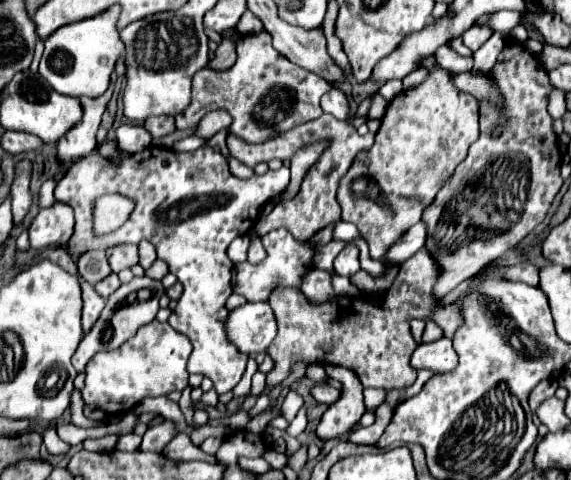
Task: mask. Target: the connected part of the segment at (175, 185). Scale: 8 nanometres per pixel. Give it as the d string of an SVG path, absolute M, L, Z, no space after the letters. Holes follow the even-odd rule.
M148 147L140 153L130 155L124 163L120 165L108 165L98 151L90 153L88 157L76 161L66 177L58 183L56 187L56 199L70 205L74 209L76 217L76 227L74 235L68 241L70 249L74 253L86 253L90 249L106 249L118 243L140 243L142 239L148 239L156 251L158 259L168 263L168 271L178 277L178 281L184 285L184 293L178 299L176 307L172 309L172 315L168 319L168 325L176 329L178 333L186 335L194 347L190 359L188 359L188 373L198 373L202 377L208 377L214 383L214 389L218 395L232 391L238 381L242 379L248 363L248 355L240 353L232 341L228 341L226 335L226 319L228 319L228 309L226 299L232 295L232 267L234 263L228 259L226 249L228 245L240 237L246 235L248 229L254 229L258 217L260 217L260 207L280 191L284 191L290 183L290 169L282 165L280 169L272 171L268 169L264 175L252 175L250 179L238 179L228 171L226 159L222 153L214 151L212 147L202 147L194 153L174 153L172 149L160 149L160 147ZM106 193L120 193L130 197L136 203L136 209L132 211L132 217L116 231L110 233L108 237L92 237L92 201L96 197L102 197Z

